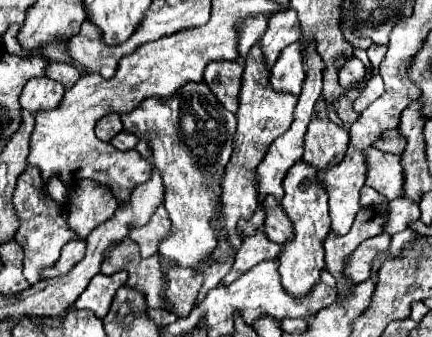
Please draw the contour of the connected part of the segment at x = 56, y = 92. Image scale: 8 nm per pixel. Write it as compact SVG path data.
M48 76L42 78L32 78L22 94L20 94L20 104L22 108L26 108L28 112L38 112L38 110L48 110L48 108L56 108L60 104L64 96L64 88L62 84L50 80Z

